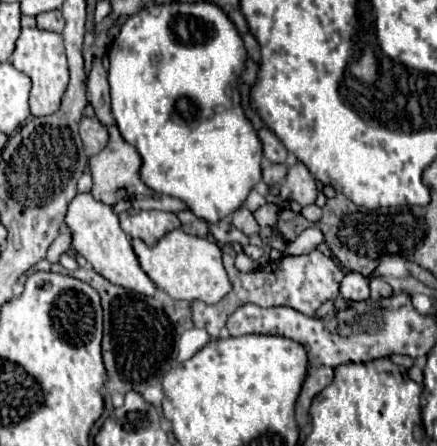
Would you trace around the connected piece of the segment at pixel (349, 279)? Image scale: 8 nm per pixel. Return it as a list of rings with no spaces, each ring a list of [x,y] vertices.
[[[346,273],[340,283],[340,293],[346,301],[366,301],[370,297],[368,279],[360,273]]]

